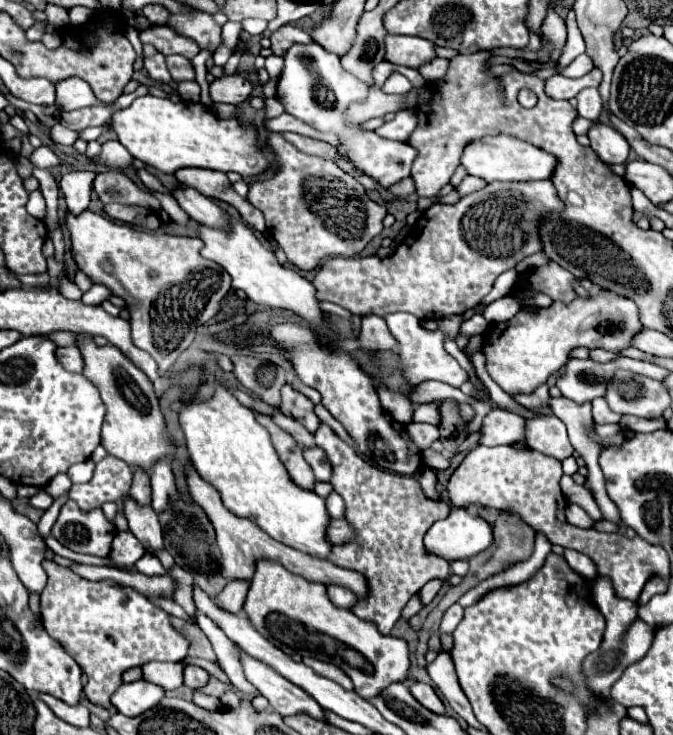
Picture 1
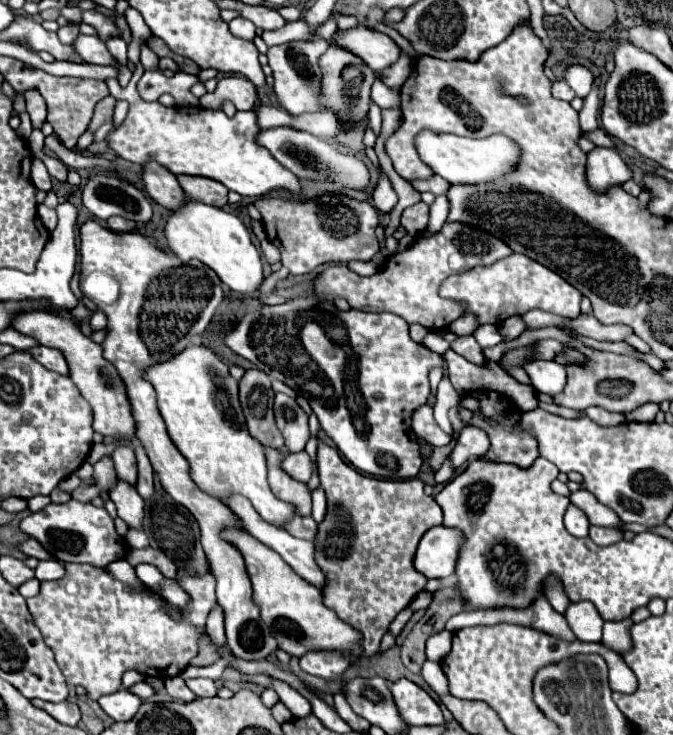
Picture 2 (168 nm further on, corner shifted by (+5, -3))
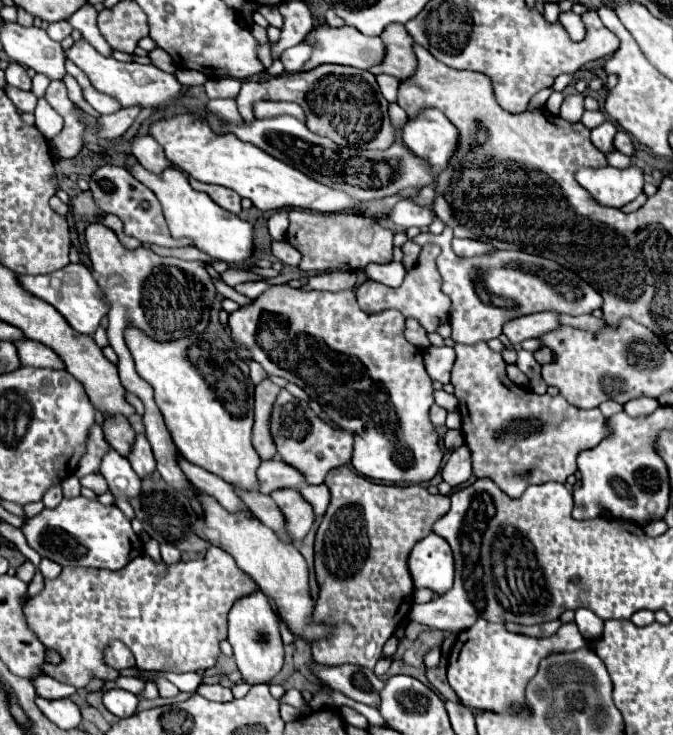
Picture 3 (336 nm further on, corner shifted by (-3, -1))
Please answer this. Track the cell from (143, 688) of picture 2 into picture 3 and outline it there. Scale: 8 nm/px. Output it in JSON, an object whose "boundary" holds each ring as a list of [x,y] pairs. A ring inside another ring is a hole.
{"boundary":[[[119,676],[115,682],[117,682],[119,688],[129,690],[129,692],[133,692],[133,694],[141,694],[141,690],[143,690],[143,686],[145,686],[145,682],[143,682],[141,678],[137,678],[137,676]]]}

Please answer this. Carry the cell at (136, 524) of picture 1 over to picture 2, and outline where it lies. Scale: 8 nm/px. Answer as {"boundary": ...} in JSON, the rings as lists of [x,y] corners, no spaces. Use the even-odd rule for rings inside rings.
{"boundary":[[[119,480],[117,486],[109,490],[109,498],[115,502],[119,518],[125,520],[129,528],[141,530],[143,516],[145,516],[145,504],[143,504],[143,498],[137,494],[137,490],[129,486],[127,482]]]}

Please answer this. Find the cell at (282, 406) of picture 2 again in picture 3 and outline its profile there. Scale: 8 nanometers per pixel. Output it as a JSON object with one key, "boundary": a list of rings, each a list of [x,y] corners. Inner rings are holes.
{"boundary":[[[281,390],[269,418],[269,430],[281,460],[305,476],[307,484],[323,484],[329,470],[349,466],[353,456],[353,434],[323,422],[303,400]]]}

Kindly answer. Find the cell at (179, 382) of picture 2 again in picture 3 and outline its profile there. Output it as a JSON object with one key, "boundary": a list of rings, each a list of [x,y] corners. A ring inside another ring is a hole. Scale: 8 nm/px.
{"boundary":[[[135,326],[125,328],[125,342],[133,354],[137,374],[153,388],[155,402],[163,414],[165,426],[177,446],[179,454],[185,456],[191,464],[205,468],[227,480],[233,486],[241,486],[245,490],[257,488],[257,468],[261,458],[253,452],[251,446],[251,428],[253,428],[253,382],[249,378],[249,366],[219,340],[215,334],[191,334],[179,340],[157,342]]]}

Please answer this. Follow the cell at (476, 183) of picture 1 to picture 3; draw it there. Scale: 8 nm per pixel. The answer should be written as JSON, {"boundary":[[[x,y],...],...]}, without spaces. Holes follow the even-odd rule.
{"boundary":[[[445,228],[443,234],[439,236],[419,234],[413,242],[421,246],[427,242],[437,242],[441,246],[441,254],[437,258],[437,270],[443,278],[441,290],[451,298],[449,324],[453,328],[451,334],[453,342],[475,344],[481,340],[499,338],[505,322],[525,314],[553,310],[571,316],[581,316],[581,314],[591,314],[593,310],[603,306],[603,298],[597,290],[593,290],[573,270],[567,270],[553,260],[545,260],[541,256],[533,256],[527,252],[511,252],[511,250],[495,250],[473,258],[459,258],[451,248],[451,240],[453,240],[453,232]]]}

